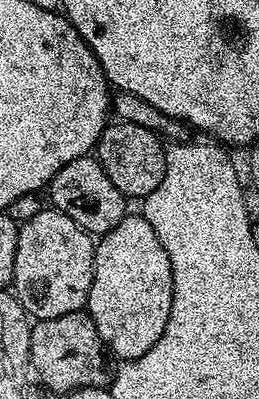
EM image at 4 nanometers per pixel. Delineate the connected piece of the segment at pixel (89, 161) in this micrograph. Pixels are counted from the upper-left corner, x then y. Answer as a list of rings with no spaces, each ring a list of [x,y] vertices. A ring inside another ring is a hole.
[[[91,155],[65,163],[65,167],[61,167],[61,171],[57,171],[57,175],[51,181],[50,193],[50,204],[69,215],[73,223],[77,223],[86,233],[92,235],[113,231],[113,227],[117,227],[117,223],[121,223],[129,213],[128,198],[124,197],[121,191],[117,191],[117,187],[113,187],[113,179],[105,175],[105,167],[101,167],[98,159]]]

